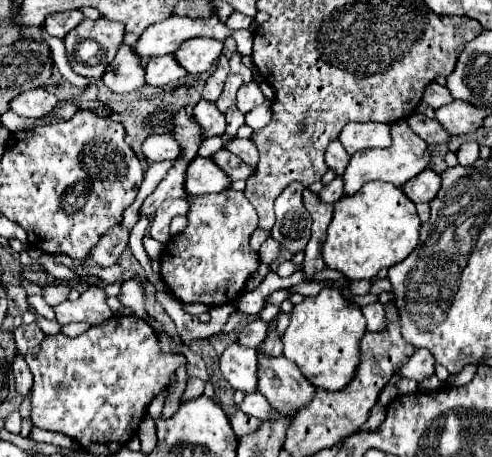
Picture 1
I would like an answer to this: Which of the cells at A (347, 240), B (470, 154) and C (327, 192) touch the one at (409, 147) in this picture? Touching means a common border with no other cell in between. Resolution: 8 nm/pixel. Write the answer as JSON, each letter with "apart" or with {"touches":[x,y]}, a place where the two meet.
{"A":{"touches":[372,181]},"B":"apart","C":{"touches":[342,186]}}

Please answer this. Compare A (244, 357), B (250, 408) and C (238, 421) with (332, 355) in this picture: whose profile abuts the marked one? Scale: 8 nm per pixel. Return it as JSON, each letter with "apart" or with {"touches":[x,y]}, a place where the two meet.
{"A":"apart","B":"apart","C":"apart"}

